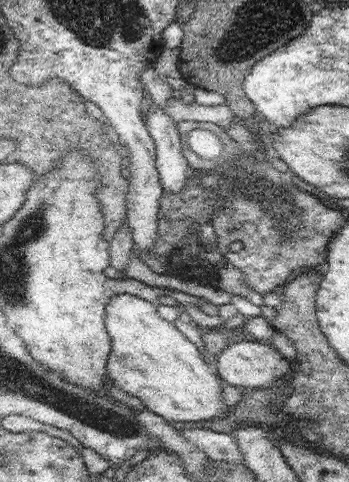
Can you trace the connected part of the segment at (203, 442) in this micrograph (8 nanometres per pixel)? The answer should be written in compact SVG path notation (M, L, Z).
M197 427L183 429L178 433L206 453L211 460L222 460L228 464L244 464L244 455L233 433L226 434Z

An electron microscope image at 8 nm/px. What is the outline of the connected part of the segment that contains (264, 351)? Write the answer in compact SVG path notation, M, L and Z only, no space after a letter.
M243 340L228 344L228 347L218 354L214 368L218 368L215 371L218 371L225 384L254 390L254 388L261 388L264 385L274 388L279 382L284 382L287 379L286 376L290 375L292 362L270 345Z

